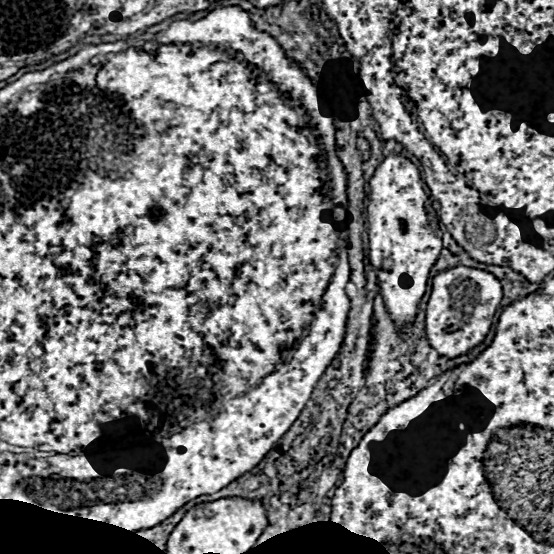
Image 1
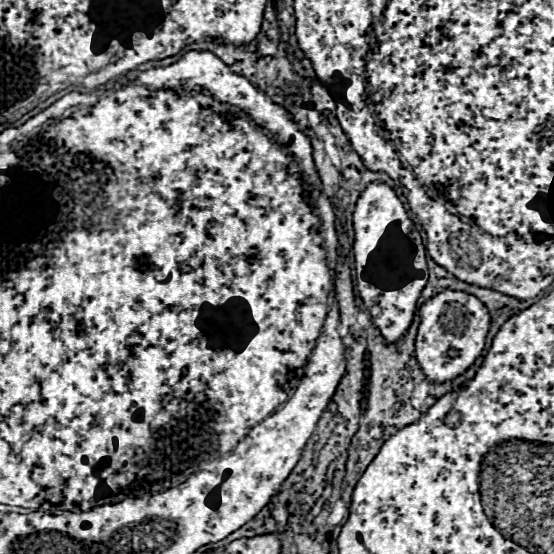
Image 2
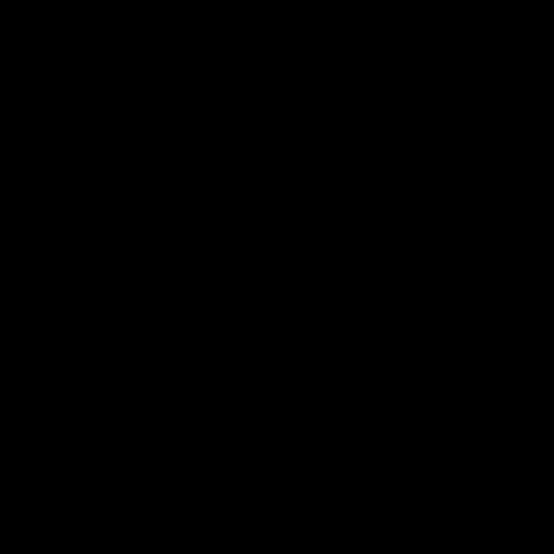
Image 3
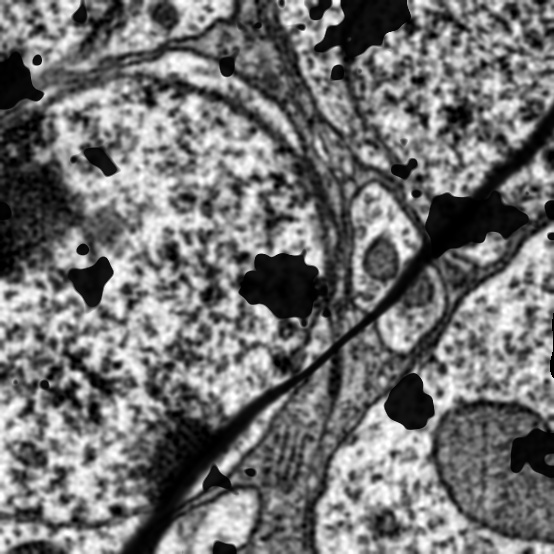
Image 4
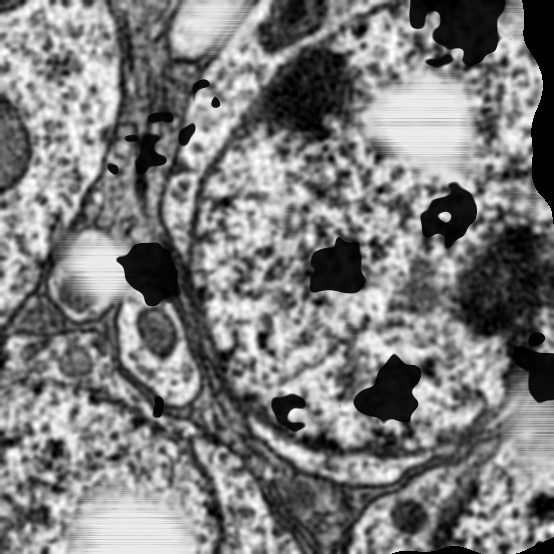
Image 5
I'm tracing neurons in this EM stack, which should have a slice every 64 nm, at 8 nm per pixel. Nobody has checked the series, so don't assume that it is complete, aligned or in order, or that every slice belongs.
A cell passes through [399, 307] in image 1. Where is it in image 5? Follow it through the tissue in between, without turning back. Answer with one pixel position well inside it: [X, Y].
[174, 378]

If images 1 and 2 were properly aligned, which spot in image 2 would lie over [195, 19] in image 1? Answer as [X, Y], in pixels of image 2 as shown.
[166, 68]

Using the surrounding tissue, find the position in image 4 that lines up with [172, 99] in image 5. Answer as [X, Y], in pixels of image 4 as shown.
[279, 450]

